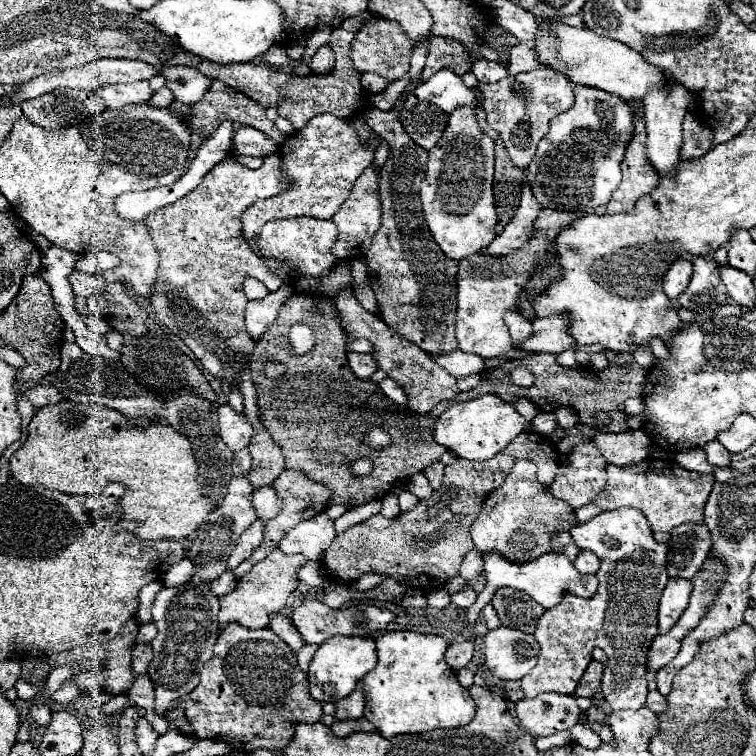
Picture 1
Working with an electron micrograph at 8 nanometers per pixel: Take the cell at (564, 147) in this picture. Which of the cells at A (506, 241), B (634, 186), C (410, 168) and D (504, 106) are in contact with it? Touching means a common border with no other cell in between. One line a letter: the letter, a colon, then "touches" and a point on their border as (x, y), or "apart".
A: touches (532, 193)
B: touches (624, 154)
C: apart
D: touches (548, 126)

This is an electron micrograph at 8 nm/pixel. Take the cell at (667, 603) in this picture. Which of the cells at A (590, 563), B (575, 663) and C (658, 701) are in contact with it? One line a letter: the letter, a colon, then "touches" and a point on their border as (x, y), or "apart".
A: apart
B: touches (658, 605)
C: apart

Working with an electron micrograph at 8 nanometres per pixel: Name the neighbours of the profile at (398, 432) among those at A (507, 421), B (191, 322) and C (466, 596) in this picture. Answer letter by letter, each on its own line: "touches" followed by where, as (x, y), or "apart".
A: touches (435, 440)
B: touches (266, 429)
C: apart

